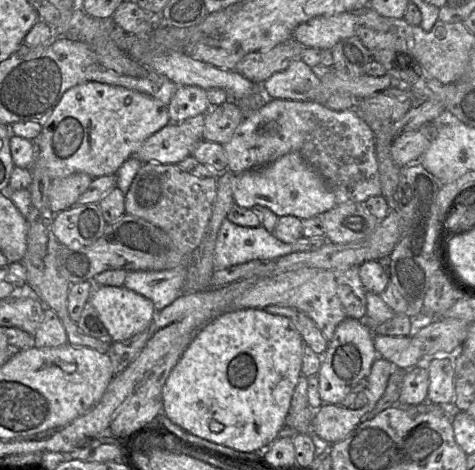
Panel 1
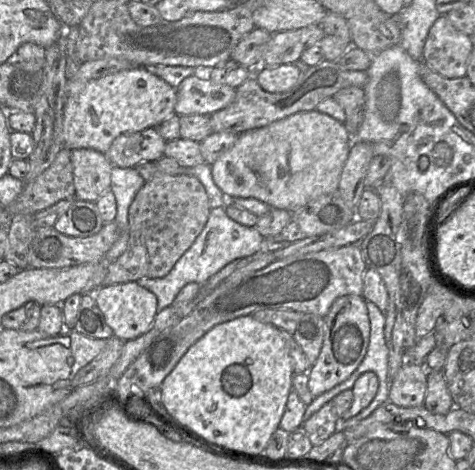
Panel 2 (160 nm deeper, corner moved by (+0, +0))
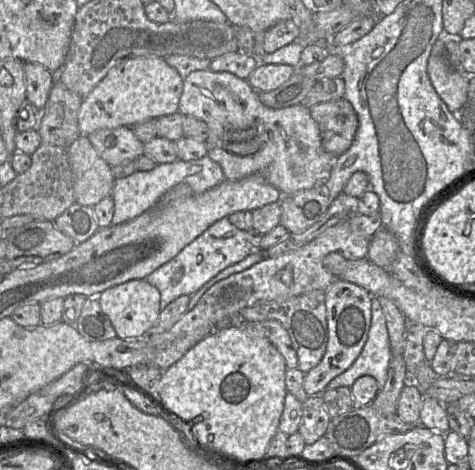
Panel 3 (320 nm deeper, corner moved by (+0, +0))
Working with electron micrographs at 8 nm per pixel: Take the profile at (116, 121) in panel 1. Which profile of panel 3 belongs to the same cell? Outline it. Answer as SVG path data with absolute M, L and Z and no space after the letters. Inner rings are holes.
M156 56L133 57L122 61L82 100L78 113L80 136L99 129L132 127L138 123L178 111L183 79L176 69Z

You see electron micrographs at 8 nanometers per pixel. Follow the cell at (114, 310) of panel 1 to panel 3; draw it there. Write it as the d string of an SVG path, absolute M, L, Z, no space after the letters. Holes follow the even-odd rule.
M134 279L110 287L97 298L101 309L116 331L116 337L121 339L138 339L153 331L161 312L160 292L146 279Z

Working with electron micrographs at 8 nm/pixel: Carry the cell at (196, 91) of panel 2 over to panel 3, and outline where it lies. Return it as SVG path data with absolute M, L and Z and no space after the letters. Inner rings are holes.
M209 69L191 72L183 79L178 112L201 119L207 124L207 155L221 166L227 181L238 181L258 174L276 187L282 195L290 195L320 183L325 184L336 158L324 150L320 129L309 108L301 104L281 109L269 108L260 101L258 92L247 80L229 72L213 72Z

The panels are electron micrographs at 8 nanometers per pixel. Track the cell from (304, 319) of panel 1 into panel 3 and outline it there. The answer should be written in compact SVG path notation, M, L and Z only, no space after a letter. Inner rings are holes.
M311 290L284 299L257 302L252 306L243 308L239 312L238 318L241 319L241 321L249 322L260 322L265 320L276 320L280 322L288 332L293 347L296 350L298 359L297 369L305 374L319 364L326 351L328 327L325 291L323 290Z

